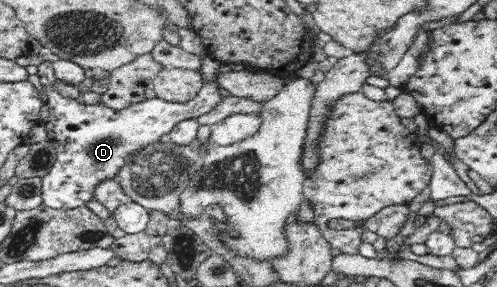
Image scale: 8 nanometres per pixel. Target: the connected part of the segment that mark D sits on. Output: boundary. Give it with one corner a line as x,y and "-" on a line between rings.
52,62
36,65
37,75
50,107
48,120
43,124
47,139
55,147
57,155
55,164
41,177
43,204
52,209
84,206
84,203
94,199
98,181
114,178
130,153
165,139
177,123
212,111
225,94
218,82
209,82
203,84
196,97
187,103
178,104
154,98
132,104
123,110
112,110
102,105
84,105
81,100
60,96
55,88
58,79
52,65

